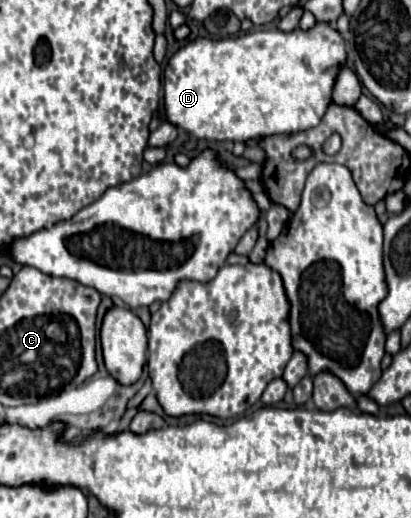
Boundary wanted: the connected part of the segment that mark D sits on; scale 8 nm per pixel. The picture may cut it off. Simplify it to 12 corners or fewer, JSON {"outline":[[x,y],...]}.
{"outline":[[328,23],[218,41],[164,69],[196,139],[316,127],[346,63]]}

